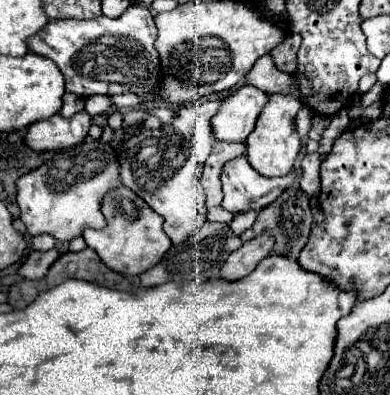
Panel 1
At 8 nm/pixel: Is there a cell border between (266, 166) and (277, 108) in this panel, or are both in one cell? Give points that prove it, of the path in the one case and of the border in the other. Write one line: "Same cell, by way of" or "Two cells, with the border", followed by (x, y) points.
Same cell, by way of (271, 137)

